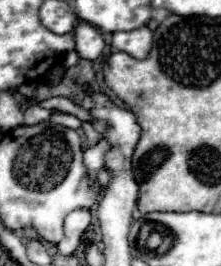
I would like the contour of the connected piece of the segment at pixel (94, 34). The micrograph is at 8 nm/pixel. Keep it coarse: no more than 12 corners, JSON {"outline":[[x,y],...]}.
{"outline":[[79,22],[75,52],[95,60],[103,52],[103,36],[95,26]]}

